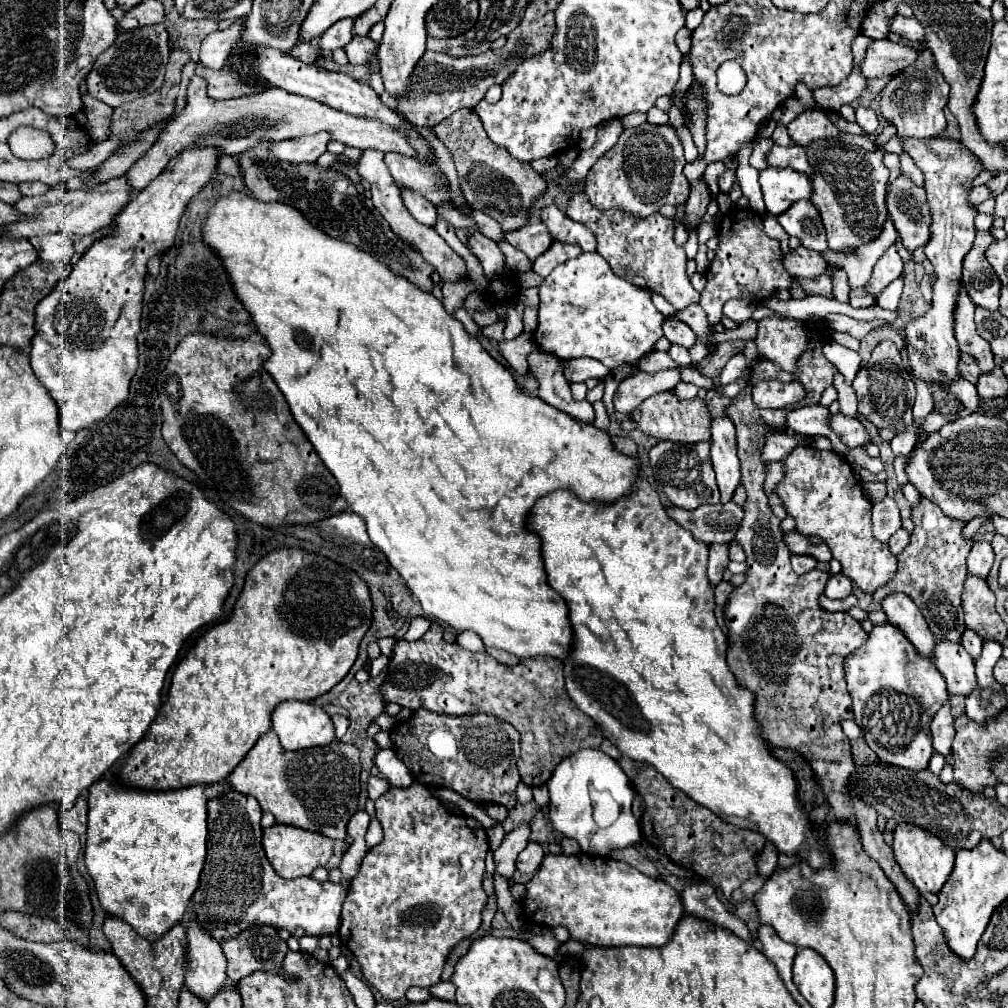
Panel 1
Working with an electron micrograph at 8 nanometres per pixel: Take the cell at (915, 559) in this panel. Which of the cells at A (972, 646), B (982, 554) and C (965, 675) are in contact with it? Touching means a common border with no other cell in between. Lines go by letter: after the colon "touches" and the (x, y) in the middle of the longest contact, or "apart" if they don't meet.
A: touches (961, 633)
B: touches (967, 555)
C: touches (948, 640)

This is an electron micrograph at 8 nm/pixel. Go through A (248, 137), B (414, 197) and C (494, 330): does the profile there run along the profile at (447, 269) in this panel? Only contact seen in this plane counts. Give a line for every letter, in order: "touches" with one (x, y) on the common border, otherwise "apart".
A: touches (374, 149)
B: touches (408, 210)
C: apart

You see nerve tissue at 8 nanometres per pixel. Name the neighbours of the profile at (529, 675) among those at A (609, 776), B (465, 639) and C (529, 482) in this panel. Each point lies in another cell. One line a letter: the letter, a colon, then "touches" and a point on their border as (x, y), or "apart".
A: touches (575, 753)
B: touches (467, 649)
C: touches (554, 656)

